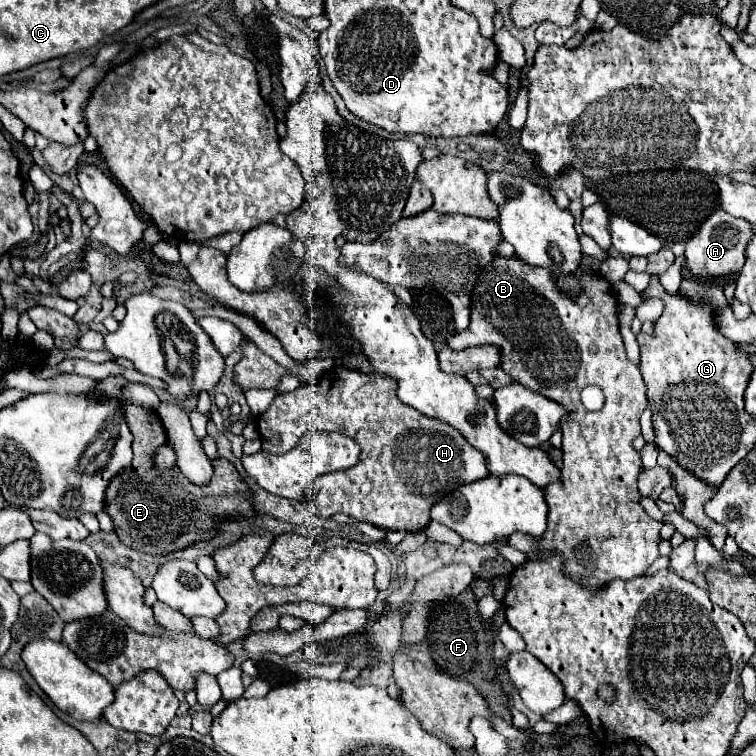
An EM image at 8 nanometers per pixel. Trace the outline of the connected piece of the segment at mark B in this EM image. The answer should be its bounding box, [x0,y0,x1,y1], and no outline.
[449,253,661,591]

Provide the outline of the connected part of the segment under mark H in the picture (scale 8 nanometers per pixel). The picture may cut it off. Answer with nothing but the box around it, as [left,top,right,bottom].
[255,367,489,533]

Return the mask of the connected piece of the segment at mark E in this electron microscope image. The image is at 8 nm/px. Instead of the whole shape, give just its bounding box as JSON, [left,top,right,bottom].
[103,401,255,555]

